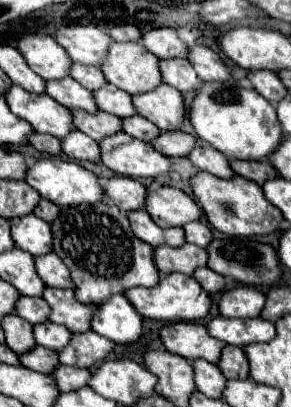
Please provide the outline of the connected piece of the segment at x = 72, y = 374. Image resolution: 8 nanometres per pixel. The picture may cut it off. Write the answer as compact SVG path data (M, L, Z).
M58 365L52 371L52 377L56 379L56 385L60 391L72 391L76 387L84 387L88 385L88 369L80 369L80 367L68 367L68 365Z

